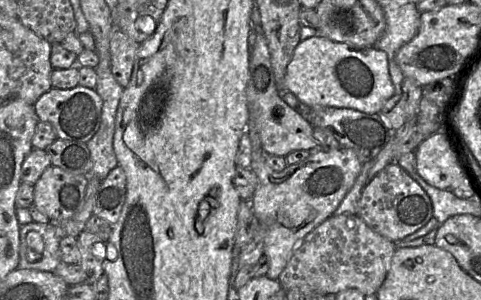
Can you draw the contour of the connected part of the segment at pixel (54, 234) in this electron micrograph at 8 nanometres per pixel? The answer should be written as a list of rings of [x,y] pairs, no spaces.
[[[34,221],[20,226],[19,263],[17,269],[53,272],[61,262],[61,234],[51,222]]]

